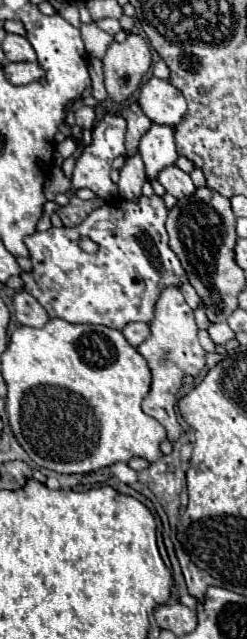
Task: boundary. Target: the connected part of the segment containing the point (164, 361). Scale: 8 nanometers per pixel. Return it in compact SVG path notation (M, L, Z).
M165 287L161 291L161 297L155 305L155 317L149 323L149 327L151 327L151 337L137 347L137 351L147 359L153 373L151 391L143 399L143 411L153 419L157 419L167 429L169 441L177 441L181 433L181 425L177 423L175 403L177 403L177 393L183 385L183 377L185 375L197 377L197 373L205 367L205 351L197 339L193 309L185 303L183 293L177 287Z

